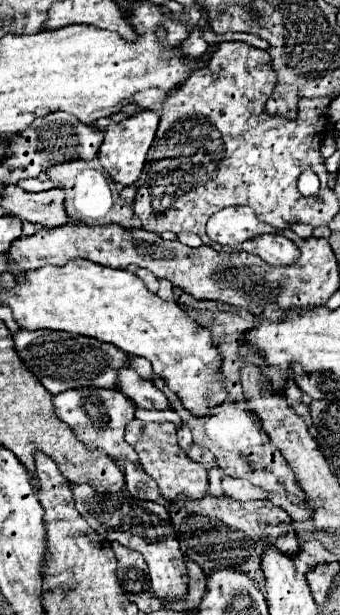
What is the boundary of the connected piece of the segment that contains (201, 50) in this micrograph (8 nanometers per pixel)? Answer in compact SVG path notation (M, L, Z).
M194 29L194 31L190 33L190 37L186 39L186 43L182 43L182 53L186 53L188 57L194 55L196 59L200 59L202 55L206 55L208 43L204 41L202 33L204 33L204 29Z

